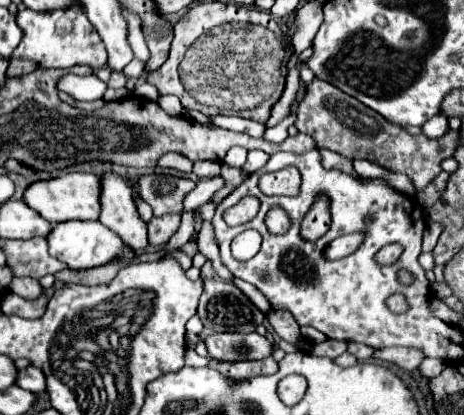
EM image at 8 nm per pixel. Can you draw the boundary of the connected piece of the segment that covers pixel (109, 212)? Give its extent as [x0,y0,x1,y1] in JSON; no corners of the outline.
[98,171,148,251]

